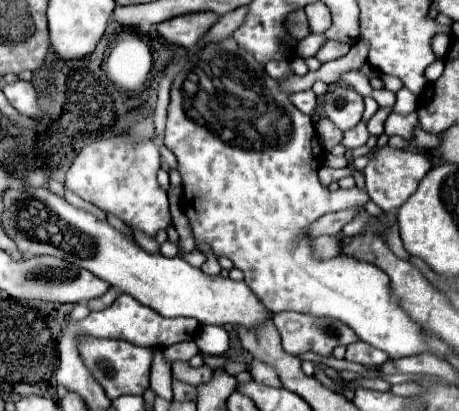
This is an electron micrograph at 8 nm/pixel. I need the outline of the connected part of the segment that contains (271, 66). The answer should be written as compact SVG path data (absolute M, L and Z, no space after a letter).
M268 61L266 65L266 73L278 81L286 79L292 75L292 69L290 69L290 61Z

